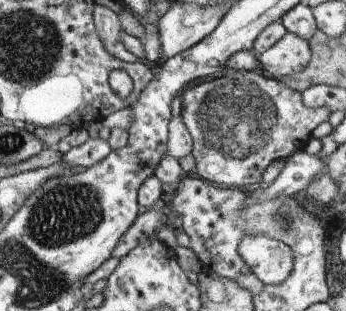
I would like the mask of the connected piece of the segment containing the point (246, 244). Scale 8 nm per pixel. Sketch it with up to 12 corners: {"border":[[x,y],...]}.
{"border":[[245,233],[237,253],[264,285],[284,282],[292,248]]}

